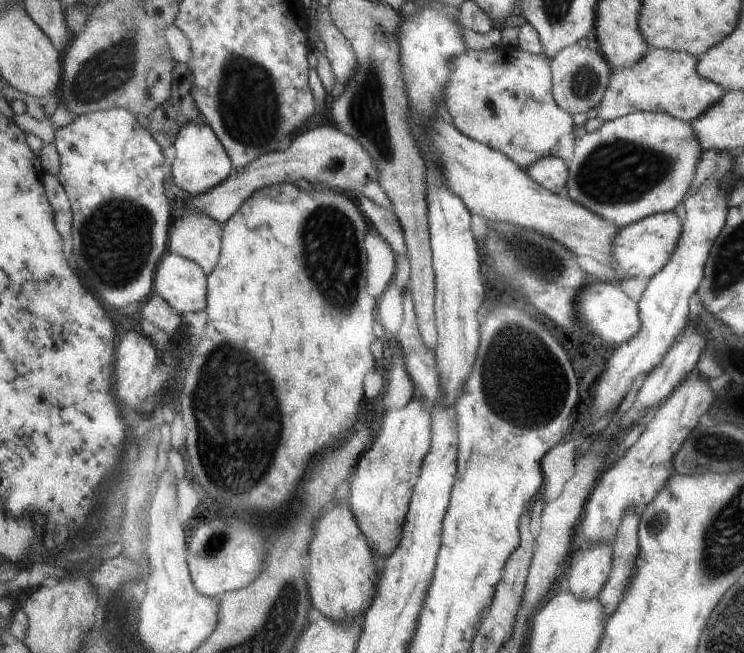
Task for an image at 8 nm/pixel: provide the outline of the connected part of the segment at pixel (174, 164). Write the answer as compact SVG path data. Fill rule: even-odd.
M202 119L188 122L177 130L175 138L172 139L170 156L172 158L170 174L173 181L191 196L212 191L234 174L233 163L224 144L221 144L216 132L213 132L213 129Z

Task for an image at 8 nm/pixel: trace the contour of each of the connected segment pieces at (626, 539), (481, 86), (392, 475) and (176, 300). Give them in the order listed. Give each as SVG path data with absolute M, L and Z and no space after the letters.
M631 510L623 518L623 524L619 526L613 546L613 570L608 583L598 596L601 604L605 605L607 622L621 604L623 592L635 572L636 560L640 553L639 526L641 520L642 516L639 516L635 510Z
M505 45L501 50L491 52L468 50L451 62L453 76L445 88L445 104L455 128L469 138L489 145L489 148L504 152L524 169L545 156L561 157L567 163L571 162L576 155L575 120L573 114L565 112L555 100L551 64L552 60L547 60L547 56L529 54L518 46Z
M416 396L404 409L387 411L380 426L379 436L370 449L366 449L355 466L355 478L351 482L350 507L357 517L357 524L369 541L373 554L387 558L400 545L404 524L408 516L413 492L420 479L424 460L432 447L433 419L430 405Z
M170 251L163 256L157 268L155 290L181 315L189 312L195 315L208 308L208 275L197 261Z

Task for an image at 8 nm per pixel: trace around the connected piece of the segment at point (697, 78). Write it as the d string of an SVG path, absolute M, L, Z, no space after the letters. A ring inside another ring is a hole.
M652 49L645 54L641 62L637 62L633 68L612 68L609 78L609 88L605 92L604 99L597 106L597 118L602 118L604 123L630 115L636 112L669 114L675 120L689 121L699 118L708 109L720 100L724 95L724 88L719 88L713 81L705 80L697 71L697 58L682 52L671 52L665 49Z

